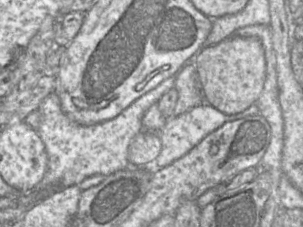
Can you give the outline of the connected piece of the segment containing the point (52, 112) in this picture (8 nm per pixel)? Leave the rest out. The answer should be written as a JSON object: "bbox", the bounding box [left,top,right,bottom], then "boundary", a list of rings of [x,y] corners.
{"bbox":[31,76,175,192],"boundary":[[[171,76],[115,118],[93,125],[81,125],[71,120],[63,111],[58,95],[49,94],[39,106],[40,124],[37,130],[48,155],[48,165],[42,181],[31,191],[47,192],[55,187],[78,186],[93,175],[107,177],[117,171],[142,168],[130,163],[129,146],[134,137],[143,131],[142,119],[145,112],[174,86],[175,76]]]}

